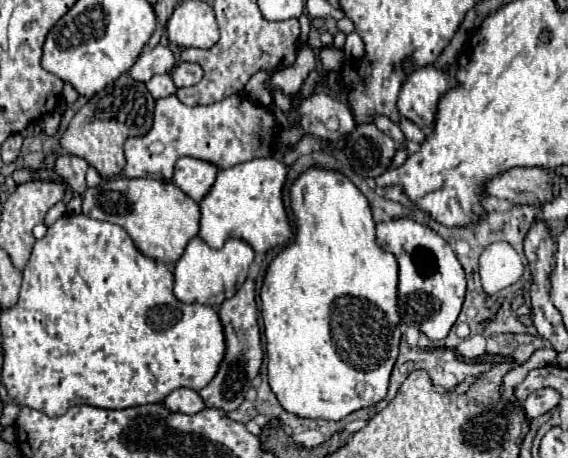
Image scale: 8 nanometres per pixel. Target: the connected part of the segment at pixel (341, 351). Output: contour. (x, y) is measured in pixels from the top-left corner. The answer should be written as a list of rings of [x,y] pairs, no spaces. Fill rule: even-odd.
[[[310,168],[306,170],[292,186],[290,190],[292,198],[292,210],[296,214],[296,240],[286,246],[270,264],[270,270],[264,276],[262,284],[262,304],[264,304],[264,328],[266,328],[266,356],[268,356],[268,384],[270,390],[276,394],[280,406],[288,414],[296,414],[300,418],[324,418],[324,420],[342,420],[348,414],[368,408],[372,404],[378,404],[380,400],[386,398],[388,392],[388,382],[392,368],[398,360],[400,352],[400,340],[402,340],[402,318],[400,318],[400,308],[398,308],[398,262],[392,252],[384,252],[376,244],[376,224],[372,220],[372,212],[368,206],[366,196],[340,172],[334,170],[320,170],[320,168]]]

